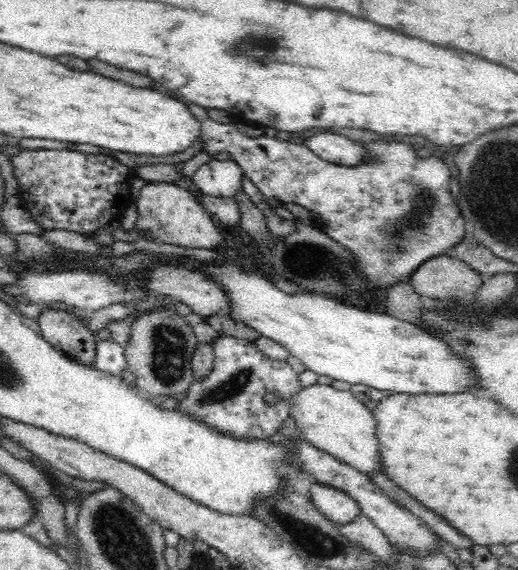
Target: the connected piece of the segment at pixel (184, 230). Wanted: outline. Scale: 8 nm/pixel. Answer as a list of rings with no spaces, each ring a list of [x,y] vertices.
[[[149,182],[140,191],[137,202],[136,229],[145,231],[152,239],[192,249],[221,249],[224,239],[212,221],[212,215],[182,186],[163,182]]]

